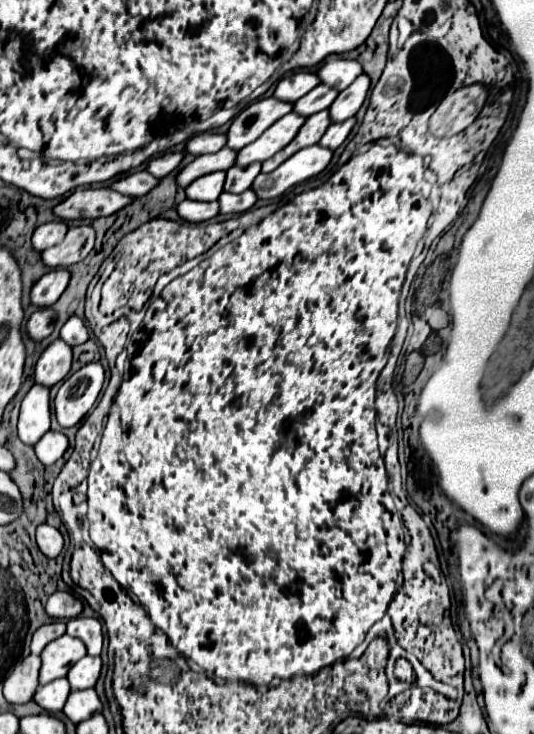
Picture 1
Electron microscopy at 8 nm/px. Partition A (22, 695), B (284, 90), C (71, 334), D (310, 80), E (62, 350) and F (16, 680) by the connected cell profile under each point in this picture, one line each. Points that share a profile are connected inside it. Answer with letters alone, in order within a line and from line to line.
A F
B D
C
E

